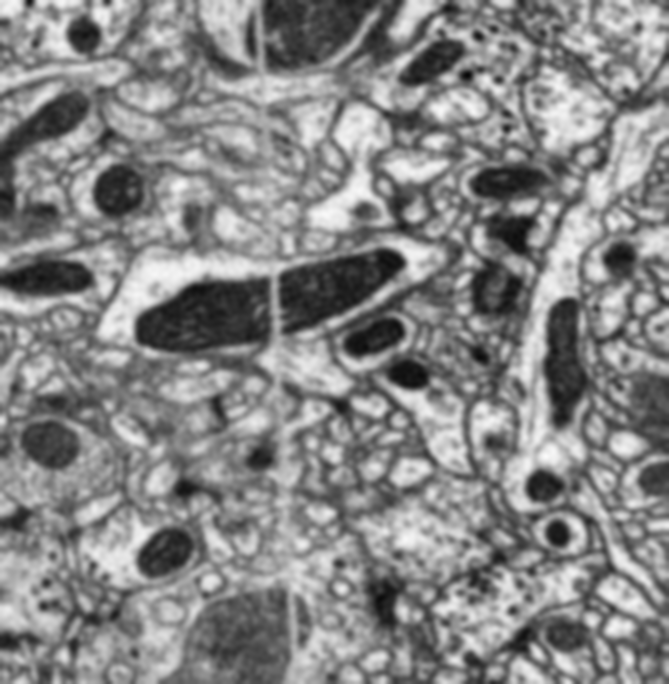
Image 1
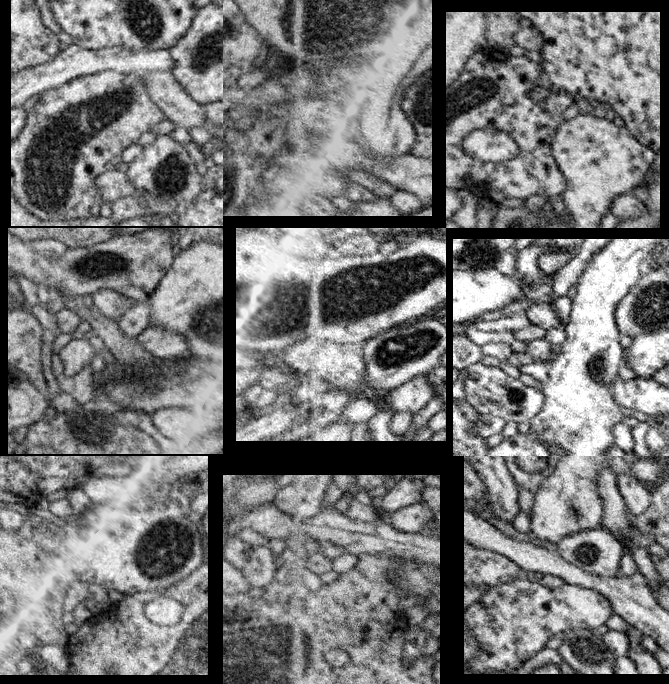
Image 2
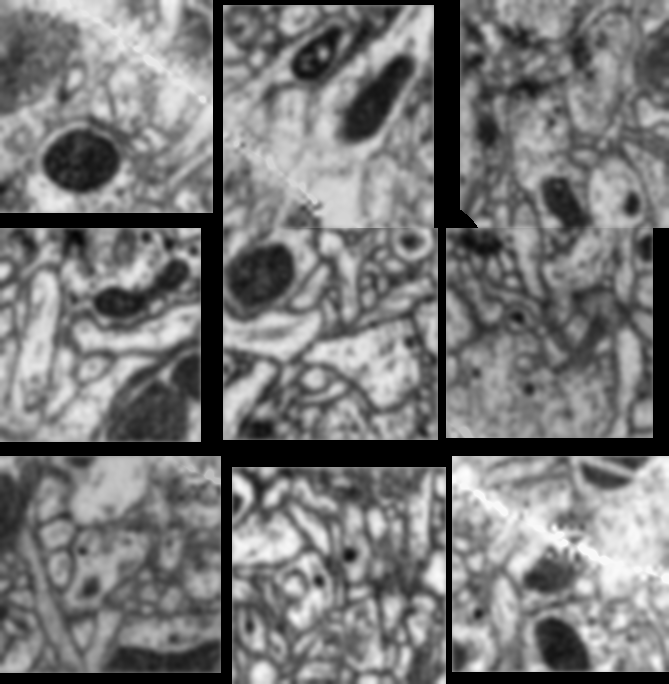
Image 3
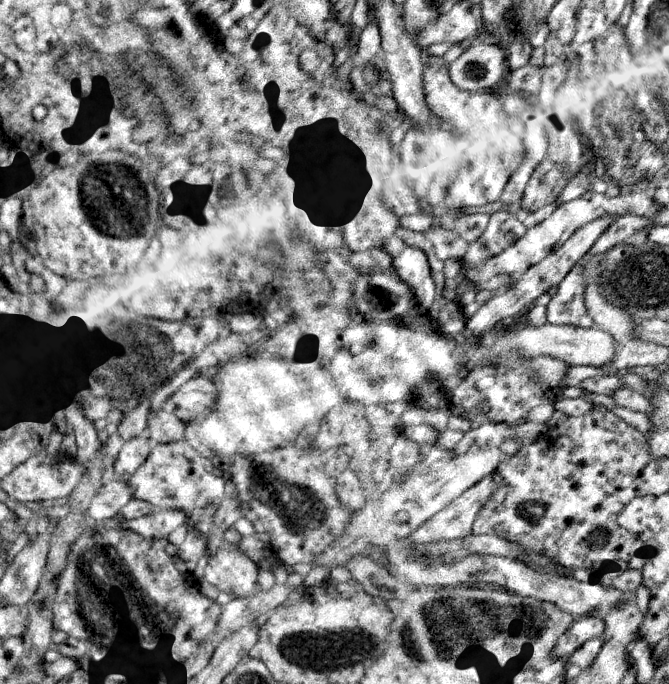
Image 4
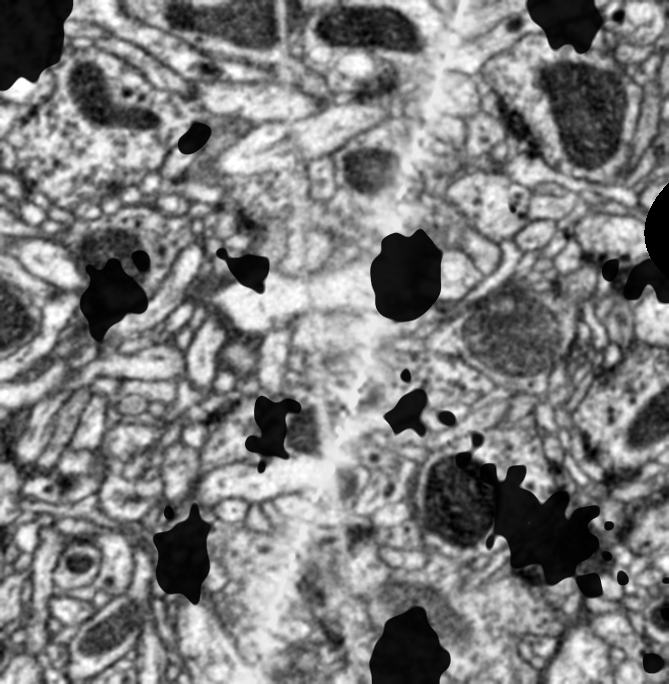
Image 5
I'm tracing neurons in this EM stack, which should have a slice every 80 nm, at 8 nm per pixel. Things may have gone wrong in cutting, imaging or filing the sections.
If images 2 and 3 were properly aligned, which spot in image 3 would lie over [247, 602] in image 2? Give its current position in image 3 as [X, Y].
[86, 83]

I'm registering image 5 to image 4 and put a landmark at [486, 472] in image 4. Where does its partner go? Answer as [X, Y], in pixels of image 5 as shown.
[180, 166]

